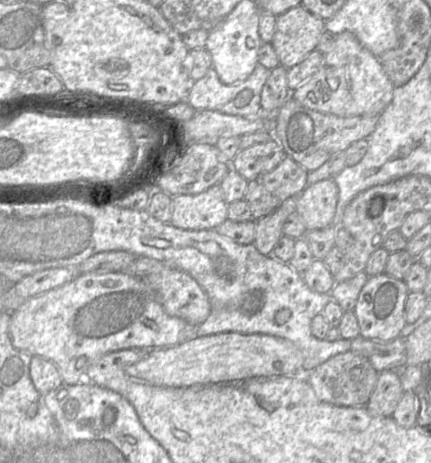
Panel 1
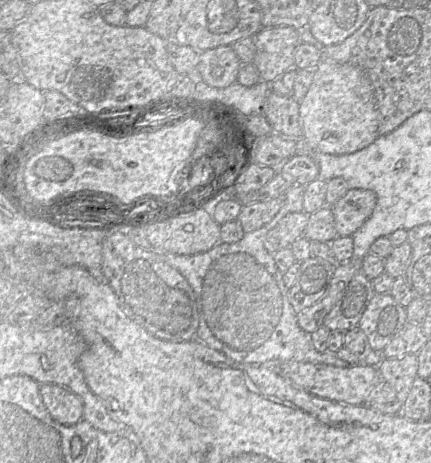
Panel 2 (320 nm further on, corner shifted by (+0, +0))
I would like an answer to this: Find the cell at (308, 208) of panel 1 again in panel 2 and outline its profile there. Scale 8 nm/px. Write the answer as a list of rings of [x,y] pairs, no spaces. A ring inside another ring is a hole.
[[[349,189],[332,206],[338,236],[352,236],[371,216],[376,206],[375,192],[367,189]]]

